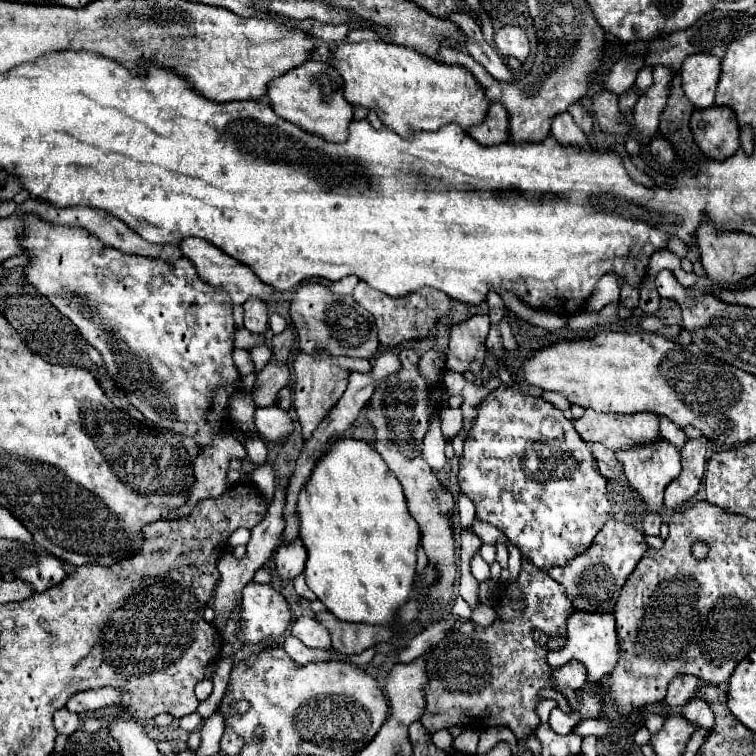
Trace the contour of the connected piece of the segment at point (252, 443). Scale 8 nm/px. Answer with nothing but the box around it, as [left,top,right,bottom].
[244,439,268,467]

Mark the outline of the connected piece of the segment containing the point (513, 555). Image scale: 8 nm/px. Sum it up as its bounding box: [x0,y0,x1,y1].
[506,545,522,579]

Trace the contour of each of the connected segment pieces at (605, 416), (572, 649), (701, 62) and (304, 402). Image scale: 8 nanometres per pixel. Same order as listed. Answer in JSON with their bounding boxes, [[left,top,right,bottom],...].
[[572,409,660,451],[548,611,618,685],[680,55,722,109],[292,349,372,439]]

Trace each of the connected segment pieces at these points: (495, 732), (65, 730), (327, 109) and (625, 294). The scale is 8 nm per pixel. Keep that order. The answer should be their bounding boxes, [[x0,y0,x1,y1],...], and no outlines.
[[478,727,516,755],[54,707,80,737],[268,61,352,141],[620,285,640,307]]

